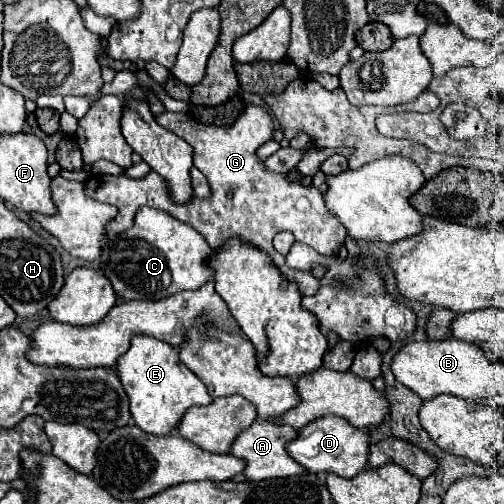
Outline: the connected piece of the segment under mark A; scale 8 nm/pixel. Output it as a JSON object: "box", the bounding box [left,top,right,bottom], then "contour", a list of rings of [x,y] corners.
{"box":[228,420,304,480],"contour":[[[256,420],[248,430],[240,432],[236,436],[228,454],[244,460],[246,468],[244,468],[242,474],[244,474],[246,480],[268,480],[268,478],[296,476],[296,474],[302,474],[304,468],[298,466],[298,462],[294,462],[286,452],[286,442],[296,438],[296,434],[298,432],[294,428],[276,426],[272,420]]]}

